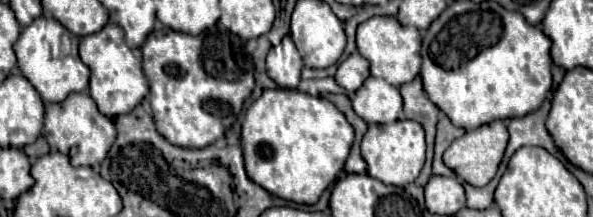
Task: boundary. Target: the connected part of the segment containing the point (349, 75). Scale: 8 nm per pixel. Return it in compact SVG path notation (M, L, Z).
M357 51L351 53L337 69L335 73L335 81L337 85L341 85L343 89L347 89L349 93L357 91L365 79L369 77L369 61L365 57L361 57Z

